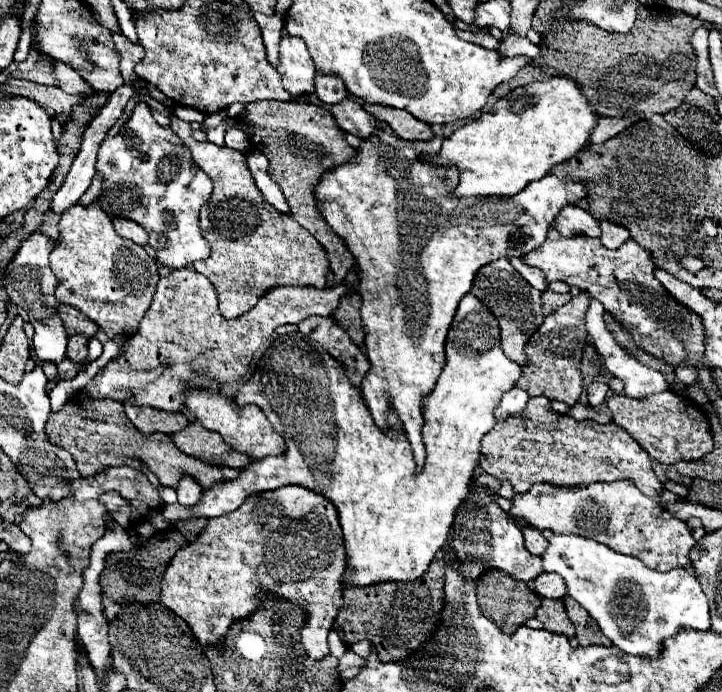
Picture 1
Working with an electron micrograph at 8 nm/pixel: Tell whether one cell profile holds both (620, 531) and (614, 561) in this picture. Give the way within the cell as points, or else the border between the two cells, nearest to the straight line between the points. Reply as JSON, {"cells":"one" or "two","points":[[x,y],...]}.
{"cells":"two","points":[[554,534],[571,534],[600,541],[616,552],[635,556],[646,564],[648,568],[653,568],[658,572],[669,572],[676,568],[687,567]]}

